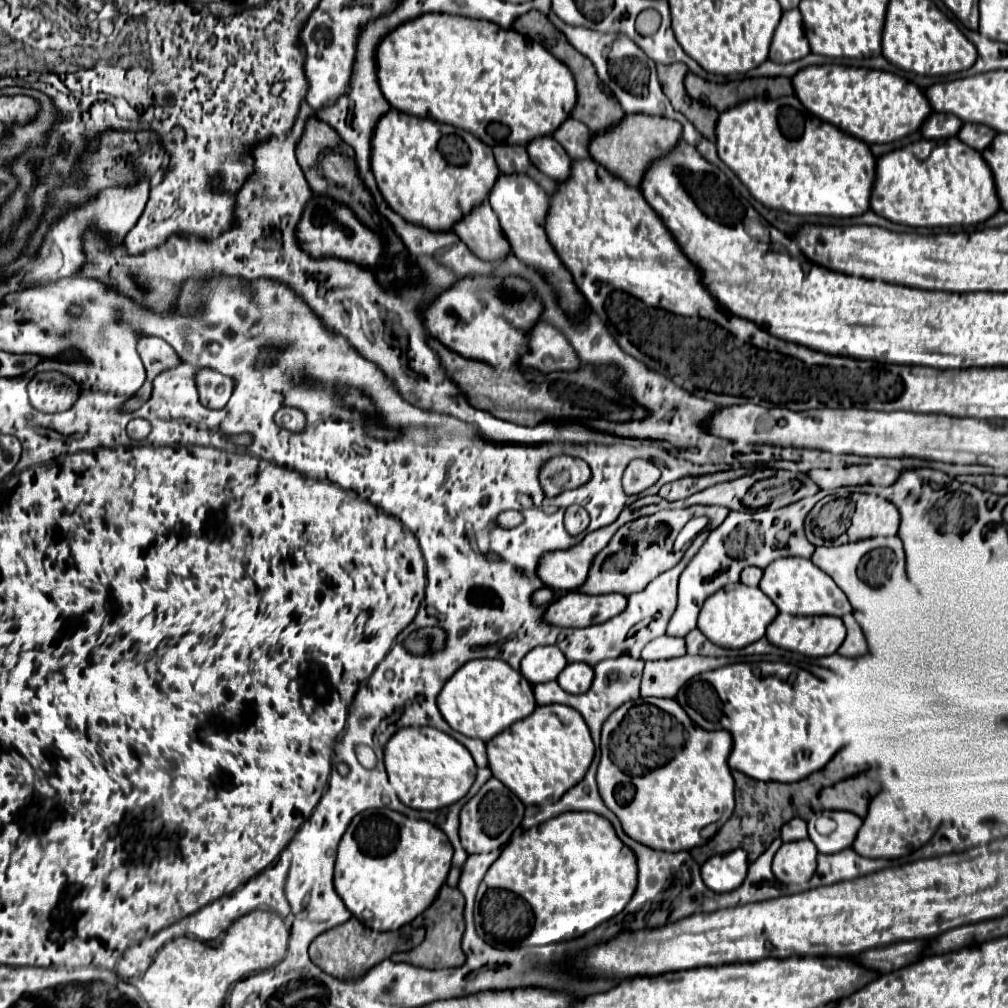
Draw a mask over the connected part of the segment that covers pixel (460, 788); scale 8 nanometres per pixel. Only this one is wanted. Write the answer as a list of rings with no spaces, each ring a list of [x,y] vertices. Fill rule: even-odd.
[[[404,727],[392,735],[384,749],[390,785],[400,801],[418,811],[436,811],[460,801],[476,779],[476,763],[470,751],[454,737],[432,727]]]

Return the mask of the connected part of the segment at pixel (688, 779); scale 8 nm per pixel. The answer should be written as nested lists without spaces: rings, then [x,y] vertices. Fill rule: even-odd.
[[[652,697],[646,701],[682,721],[688,731],[688,741],[672,761],[642,777],[630,777],[614,765],[608,753],[602,753],[596,775],[600,795],[608,809],[622,821],[622,829],[628,837],[652,849],[690,851],[692,847],[702,845],[702,839],[698,839],[702,827],[726,819],[734,811],[734,777],[728,767],[732,735],[724,729],[706,731],[698,727],[676,699]]]

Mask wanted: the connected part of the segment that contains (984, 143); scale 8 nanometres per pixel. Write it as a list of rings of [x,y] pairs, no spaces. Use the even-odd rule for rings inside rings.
[[[964,123],[958,133],[958,139],[976,151],[984,151],[986,147],[990,147],[994,137],[996,137],[994,129],[990,129],[986,125],[976,125],[976,123]]]

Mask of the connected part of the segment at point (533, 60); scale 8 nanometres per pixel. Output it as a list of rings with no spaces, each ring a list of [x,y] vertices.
[[[426,13],[388,33],[376,49],[380,89],[394,109],[454,125],[480,137],[480,141],[488,145],[496,145],[488,135],[492,123],[502,123],[510,129],[506,139],[508,145],[528,145],[532,139],[552,135],[576,107],[576,83],[572,71],[540,43],[532,43],[532,39],[512,29],[496,27],[490,21]]]

